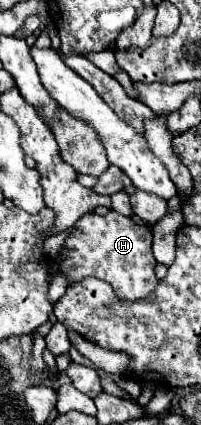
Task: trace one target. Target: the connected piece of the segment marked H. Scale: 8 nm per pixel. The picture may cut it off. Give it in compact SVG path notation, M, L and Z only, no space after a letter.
M108 210L106 216L98 216L88 212L76 222L76 230L66 240L64 248L68 254L60 264L60 270L66 274L70 282L78 282L80 278L94 276L108 282L116 296L122 300L140 300L146 298L158 278L154 274L154 254L152 254L152 236L148 226L136 224L132 218L122 216L114 210Z

